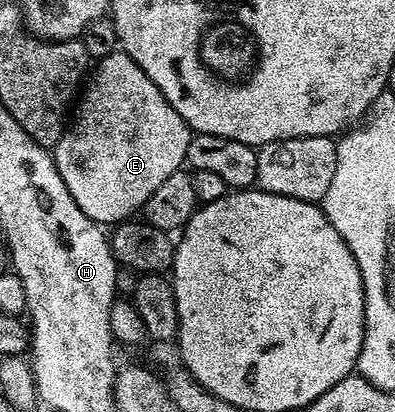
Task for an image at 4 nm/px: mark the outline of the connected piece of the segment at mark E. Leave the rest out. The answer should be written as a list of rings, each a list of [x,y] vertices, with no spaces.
[[[113,50],[105,58],[99,59],[95,66],[83,87],[82,97],[79,99],[80,111],[77,112],[76,119],[74,114],[70,125],[58,140],[54,157],[58,176],[62,176],[62,184],[70,188],[74,204],[78,204],[78,208],[82,208],[82,212],[86,212],[90,220],[101,224],[119,224],[131,219],[135,210],[136,213],[143,211],[150,192],[154,192],[154,188],[158,188],[158,184],[162,184],[166,176],[185,165],[186,148],[193,131],[189,130],[182,116],[174,112],[154,80],[150,80],[150,76],[146,76],[146,72],[142,72],[142,68],[138,68],[135,60],[123,50]]]

